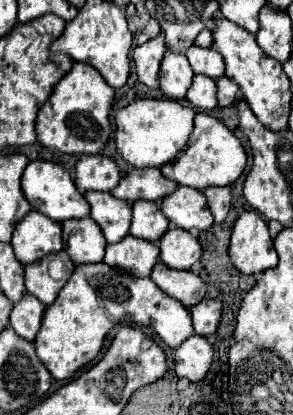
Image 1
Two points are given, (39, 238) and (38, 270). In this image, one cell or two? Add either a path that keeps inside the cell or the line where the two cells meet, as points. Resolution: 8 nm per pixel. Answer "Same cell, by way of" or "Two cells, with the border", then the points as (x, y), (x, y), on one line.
Two cells, with the border (24, 266), (34, 263), (34, 261), (50, 253), (61, 251), (63, 248)

